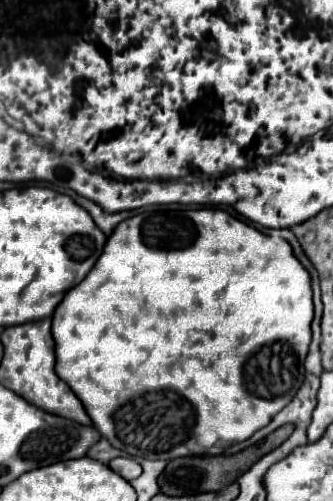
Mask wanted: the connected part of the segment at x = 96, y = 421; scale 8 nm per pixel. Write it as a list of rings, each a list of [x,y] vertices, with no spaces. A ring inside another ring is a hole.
[[[150,208],[120,222],[106,242],[102,256],[82,284],[66,292],[52,316],[52,336],[56,342],[56,372],[84,404],[92,424],[108,442],[130,456],[178,458],[222,454],[222,442],[242,442],[264,428],[296,396],[304,380],[304,362],[310,346],[310,324],[314,318],[310,274],[298,262],[292,246],[282,238],[272,238],[224,210],[178,210]]]

